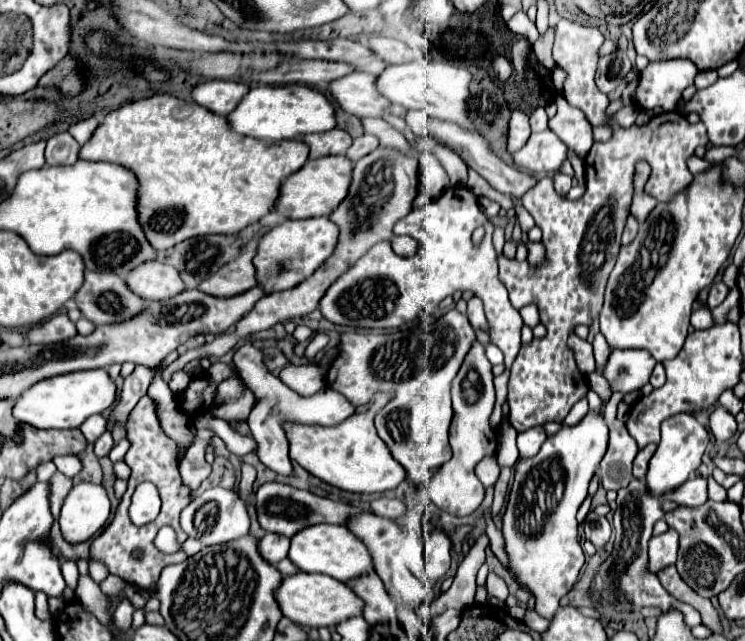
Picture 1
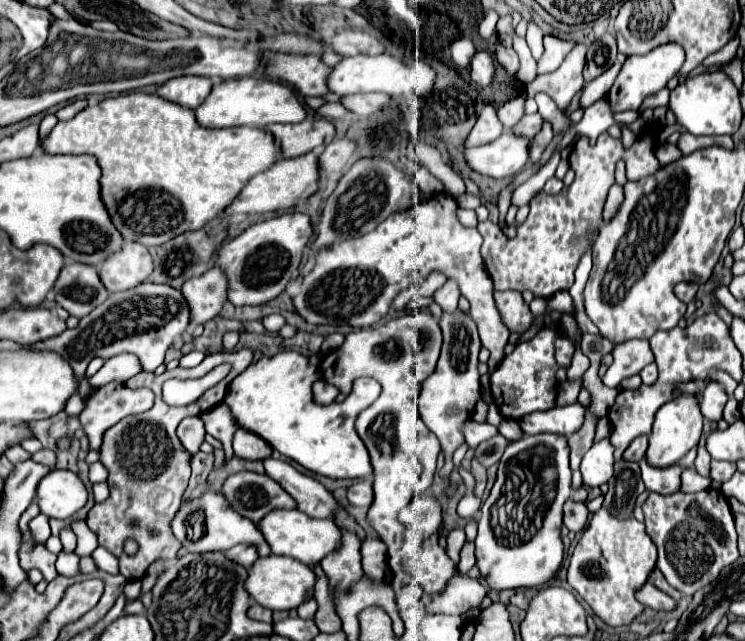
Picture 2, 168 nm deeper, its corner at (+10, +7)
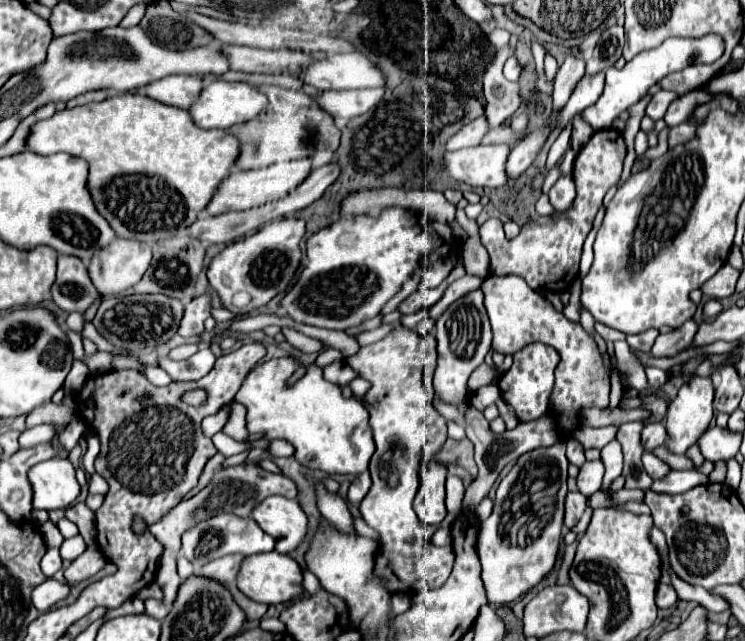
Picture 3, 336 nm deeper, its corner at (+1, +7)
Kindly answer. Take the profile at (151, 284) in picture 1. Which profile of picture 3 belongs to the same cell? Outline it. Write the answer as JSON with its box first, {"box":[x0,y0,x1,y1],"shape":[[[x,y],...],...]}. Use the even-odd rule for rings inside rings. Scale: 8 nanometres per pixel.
{"box":[87,240,151,296],"shape":[[[113,240],[87,264],[89,278],[101,296],[119,294],[135,286],[151,262],[151,248],[137,240]]]}

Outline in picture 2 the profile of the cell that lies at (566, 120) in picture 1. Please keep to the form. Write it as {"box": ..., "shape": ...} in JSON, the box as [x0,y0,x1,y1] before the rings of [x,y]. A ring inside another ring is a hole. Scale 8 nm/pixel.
{"box":[514,112,544,136],"shape":[[[536,112],[536,114],[528,114],[522,118],[522,122],[514,128],[516,134],[522,134],[522,136],[536,136],[540,130],[542,130],[542,124],[544,124],[544,118]]]}

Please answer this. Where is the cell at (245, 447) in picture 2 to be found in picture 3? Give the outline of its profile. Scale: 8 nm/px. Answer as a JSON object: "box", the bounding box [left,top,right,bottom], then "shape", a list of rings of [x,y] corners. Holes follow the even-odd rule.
{"box":[269,440,295,456],"shape":[[[273,440],[269,452],[271,452],[273,456],[293,456],[293,454],[295,454],[295,448],[293,448],[293,444],[289,444],[287,440]]]}

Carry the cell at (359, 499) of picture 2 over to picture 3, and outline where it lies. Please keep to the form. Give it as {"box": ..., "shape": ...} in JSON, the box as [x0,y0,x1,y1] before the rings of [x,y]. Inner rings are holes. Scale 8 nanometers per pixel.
{"box":[347,472,371,504],"shape":[[[361,472],[361,474],[351,482],[349,492],[347,492],[347,500],[349,500],[351,504],[359,504],[359,502],[365,498],[365,494],[369,492],[369,488],[371,488],[371,476],[369,476],[369,472]]]}

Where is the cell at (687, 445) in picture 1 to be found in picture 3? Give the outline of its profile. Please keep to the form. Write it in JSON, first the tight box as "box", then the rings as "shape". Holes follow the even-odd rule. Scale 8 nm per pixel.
{"box":[667,374,713,454],"shape":[[[693,374],[681,388],[677,398],[669,404],[667,410],[667,432],[669,442],[667,448],[673,454],[685,454],[685,450],[699,440],[699,436],[709,428],[709,422],[713,418],[713,382],[709,376],[697,376]]]}

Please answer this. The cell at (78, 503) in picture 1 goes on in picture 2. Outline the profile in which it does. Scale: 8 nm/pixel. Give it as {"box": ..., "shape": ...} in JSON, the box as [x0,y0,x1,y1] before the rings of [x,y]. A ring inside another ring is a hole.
{"box":[38,470,88,518],"shape":[[[54,470],[38,484],[38,506],[48,518],[72,518],[88,502],[88,488],[70,470]]]}

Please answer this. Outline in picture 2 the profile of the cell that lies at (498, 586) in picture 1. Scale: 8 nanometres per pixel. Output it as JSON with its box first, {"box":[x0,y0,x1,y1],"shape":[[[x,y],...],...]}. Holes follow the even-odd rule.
{"box":[458,544,476,574],"shape":[[[466,544],[460,552],[460,564],[458,564],[458,572],[462,574],[468,574],[476,564],[476,558],[474,558],[474,544]]]}

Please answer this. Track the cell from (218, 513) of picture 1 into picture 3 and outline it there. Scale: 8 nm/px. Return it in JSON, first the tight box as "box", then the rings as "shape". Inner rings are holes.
{"box":[181,514,275,566],"shape":[[[219,514],[213,516],[209,520],[199,522],[197,526],[193,526],[191,530],[187,530],[183,534],[183,548],[181,554],[193,564],[193,566],[205,566],[207,562],[227,556],[227,554],[243,554],[243,556],[251,556],[251,554],[259,554],[259,552],[271,552],[275,546],[275,540],[265,534],[257,522],[253,518],[241,518],[235,514]]]}

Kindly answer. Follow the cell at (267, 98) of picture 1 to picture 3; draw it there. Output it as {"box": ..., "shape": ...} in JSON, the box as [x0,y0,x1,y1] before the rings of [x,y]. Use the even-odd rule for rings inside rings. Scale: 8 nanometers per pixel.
{"box":[189,80,273,128],"shape":[[[215,80],[215,82],[209,82],[203,88],[201,96],[189,108],[189,114],[191,114],[193,122],[199,128],[231,128],[235,124],[251,120],[253,116],[257,116],[257,114],[261,114],[265,110],[271,110],[271,106],[273,106],[273,100],[269,100],[267,94],[255,90],[253,86],[249,86],[245,82]]]}

